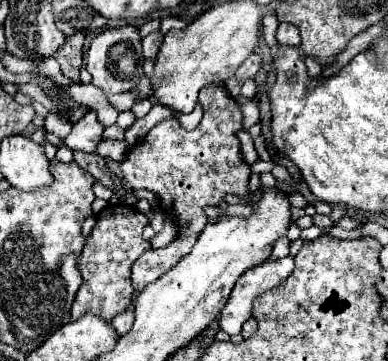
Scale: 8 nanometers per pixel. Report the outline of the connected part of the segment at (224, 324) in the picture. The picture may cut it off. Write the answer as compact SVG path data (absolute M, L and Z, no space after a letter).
M285 256L277 262L263 262L261 266L247 270L235 284L231 300L219 316L219 328L227 334L241 334L242 326L253 316L253 300L281 284L293 272L293 256Z

